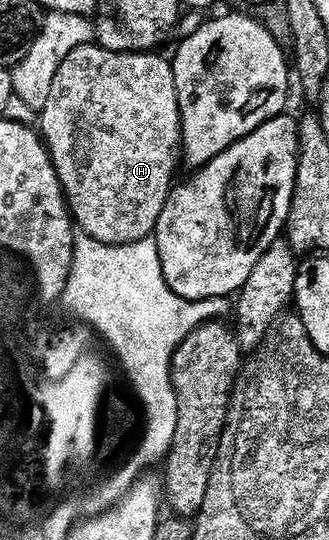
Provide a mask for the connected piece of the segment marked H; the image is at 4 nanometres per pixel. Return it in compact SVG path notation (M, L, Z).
M98 43L86 44L65 62L57 70L57 78L53 78L53 86L49 90L49 98L41 109L43 116L43 128L41 135L47 145L47 153L51 156L53 166L59 175L59 181L63 187L63 193L67 196L67 206L82 235L93 238L102 244L132 244L138 240L148 239L154 233L157 222L161 218L161 210L165 202L171 196L173 185L176 183L175 171L179 168L179 160L184 159L183 154L183 127L181 126L181 110L177 98L177 82L171 69L172 61L167 60L163 54L152 54L150 52L110 52L99 47Z

